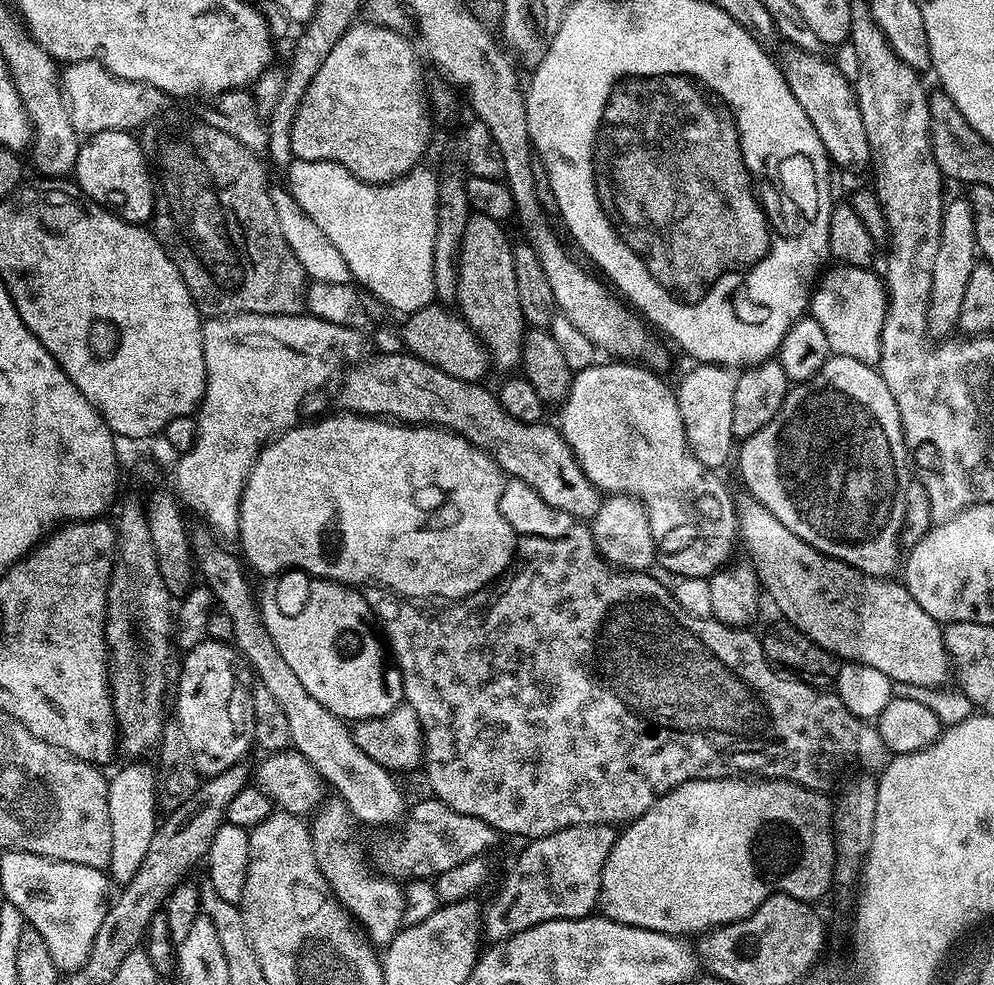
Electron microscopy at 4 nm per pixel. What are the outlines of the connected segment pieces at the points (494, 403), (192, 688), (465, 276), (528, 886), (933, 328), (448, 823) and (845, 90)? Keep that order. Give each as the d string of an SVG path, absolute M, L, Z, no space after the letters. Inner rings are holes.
M407 350L399 351L373 360L365 358L344 373L339 388L345 413L387 418L401 424L439 426L455 432L475 448L481 448L505 477L526 482L550 506L566 510L577 521L591 521L600 509L602 493L586 478L559 427L551 428L548 422L518 422L502 410L497 393L487 392L483 383L450 378L450 374L430 366L430 362L422 362L422 358L411 356Z
M205 638L202 643L183 653L184 665L180 668L180 685L176 688L176 720L178 731L188 749L192 767L201 777L207 778L230 770L241 763L244 755L254 748L254 706L252 688L248 684L250 672L242 663L242 657L231 643Z
M472 214L466 225L465 237L462 238L459 256L460 281L457 283L456 300L459 315L463 316L466 323L471 326L476 337L484 341L488 350L491 363L500 368L515 369L520 363L526 323L523 318L522 308L519 306L517 279L514 272L513 241L508 241L504 233L505 225L494 218Z
M583 824L529 839L512 869L505 874L500 890L488 906L486 904L482 914L485 937L492 942L509 940L514 934L522 934L522 930L530 930L530 926L542 922L577 920L593 915L598 908L604 863L617 835L617 829L611 824ZM568 843L572 843L572 848L564 852ZM591 848L596 848L596 852L587 856ZM564 863L568 863L565 868L556 868Z
M964 198L949 199L945 203L940 223L940 241L934 254L934 274L928 295L928 331L933 337L947 337L951 333L948 331L959 325L962 297L966 295L966 282L970 278L970 270L974 270L977 262L978 249L972 205Z
M427 799L407 809L404 836L388 836L377 846L375 867L383 875L400 882L413 878L435 878L468 859L490 853L495 846L498 833L495 828L482 822L482 818L462 814L441 800Z
M785 47L785 52L778 56L780 71L784 73L790 86L790 94L798 98L798 106L806 110L806 118L814 126L818 138L822 138L822 146L826 150L829 161L840 168L868 168L870 164L870 146L866 138L866 126L862 126L862 114L856 105L856 94L853 85L836 69L831 59L823 60L823 55L815 52L803 52L801 48Z

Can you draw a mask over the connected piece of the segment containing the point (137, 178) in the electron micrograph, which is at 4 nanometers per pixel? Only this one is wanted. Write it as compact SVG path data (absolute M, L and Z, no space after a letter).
M131 131L99 132L87 137L81 143L78 150L78 158L74 169L74 182L89 196L94 204L100 204L103 208L109 208L115 216L120 216L131 224L147 225L153 219L156 206L157 193L154 191L154 176L150 171L150 161L142 147L141 141L136 140Z

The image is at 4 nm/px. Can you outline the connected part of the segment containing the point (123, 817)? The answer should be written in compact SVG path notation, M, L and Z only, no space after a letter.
M134 760L122 767L109 779L107 805L109 807L111 824L111 856L107 866L109 877L117 885L128 884L139 866L146 858L150 842L158 827L156 808L158 809L158 778L155 769L144 763L144 760Z

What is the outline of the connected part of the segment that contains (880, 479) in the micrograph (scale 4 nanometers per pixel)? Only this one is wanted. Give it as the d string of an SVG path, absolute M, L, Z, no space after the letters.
M829 355L818 374L789 387L778 414L758 434L742 441L738 460L739 456L745 489L802 542L866 576L888 578L901 567L900 531L910 483L910 453L894 394L873 365Z

